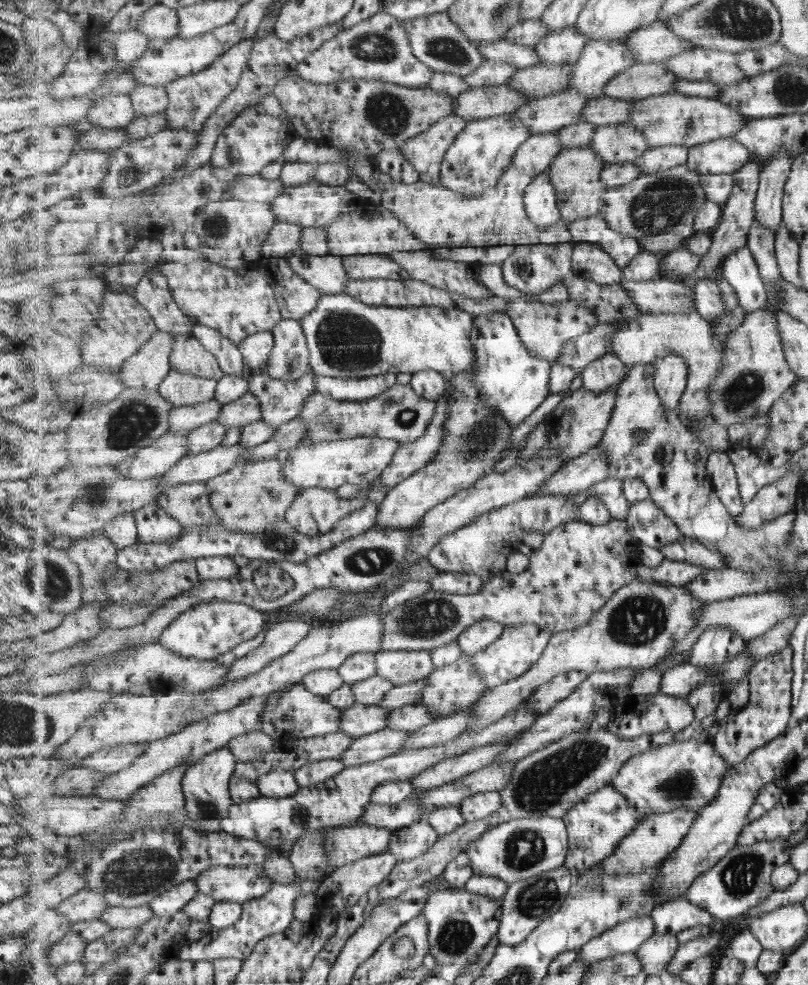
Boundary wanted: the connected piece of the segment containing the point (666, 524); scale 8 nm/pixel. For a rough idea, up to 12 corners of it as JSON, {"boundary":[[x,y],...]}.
{"boundary":[[651,498],[625,521],[635,540],[660,550],[683,536]]}

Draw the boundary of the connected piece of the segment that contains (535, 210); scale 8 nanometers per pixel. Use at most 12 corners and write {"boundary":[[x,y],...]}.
{"boundary":[[549,172],[526,189],[527,216],[540,229],[561,220]]}

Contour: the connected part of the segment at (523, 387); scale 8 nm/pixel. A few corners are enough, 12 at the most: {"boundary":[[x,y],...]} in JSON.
{"boundary":[[473,320],[475,386],[512,427],[550,394],[552,362],[513,320]]}

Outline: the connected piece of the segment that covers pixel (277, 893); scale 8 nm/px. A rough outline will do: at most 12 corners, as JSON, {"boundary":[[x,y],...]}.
{"boundary":[[325,880],[275,883],[243,904],[230,928],[186,944],[174,958],[245,960],[257,943],[289,929],[296,900]]}

